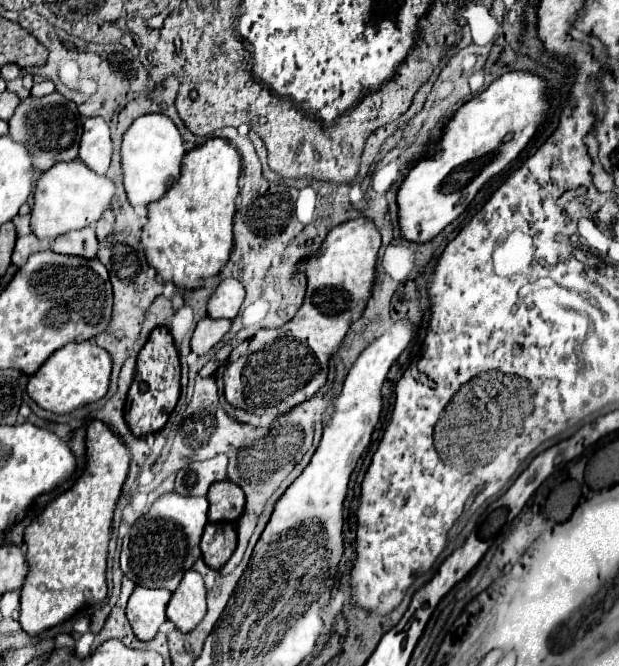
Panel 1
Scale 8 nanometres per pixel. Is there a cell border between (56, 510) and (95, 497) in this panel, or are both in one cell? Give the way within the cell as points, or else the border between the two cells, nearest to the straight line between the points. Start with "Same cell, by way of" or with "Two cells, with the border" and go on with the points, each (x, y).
Same cell, by way of (74, 511), (91, 511)

